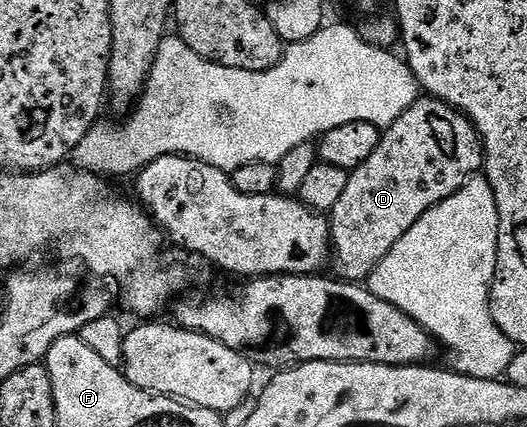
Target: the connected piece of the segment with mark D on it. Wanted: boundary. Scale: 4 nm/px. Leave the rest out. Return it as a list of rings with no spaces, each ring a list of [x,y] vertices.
[[[419,97],[419,99],[404,112],[399,119],[394,120],[391,127],[382,131],[380,145],[376,145],[376,153],[364,161],[354,171],[350,172],[348,186],[340,201],[328,213],[330,221],[330,245],[332,248],[333,274],[343,281],[366,281],[380,261],[388,257],[388,253],[440,201],[452,197],[483,170],[484,152],[482,139],[478,130],[467,115],[449,107],[444,101]]]

